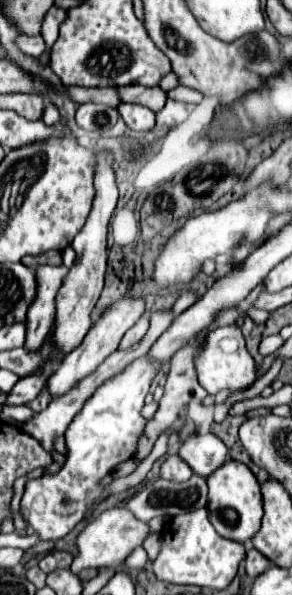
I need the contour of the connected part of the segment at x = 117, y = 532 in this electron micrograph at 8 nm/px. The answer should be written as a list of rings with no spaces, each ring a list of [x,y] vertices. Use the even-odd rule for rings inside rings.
[[[124,506],[110,508],[110,510],[102,512],[96,520],[90,520],[84,526],[82,534],[78,536],[78,554],[74,556],[70,570],[74,574],[78,574],[84,568],[102,568],[102,566],[124,564],[124,560],[138,546],[142,546],[142,542],[148,538],[148,534],[150,534],[148,522],[142,522],[136,516],[132,516],[132,512],[128,512],[128,508],[124,508]]]

